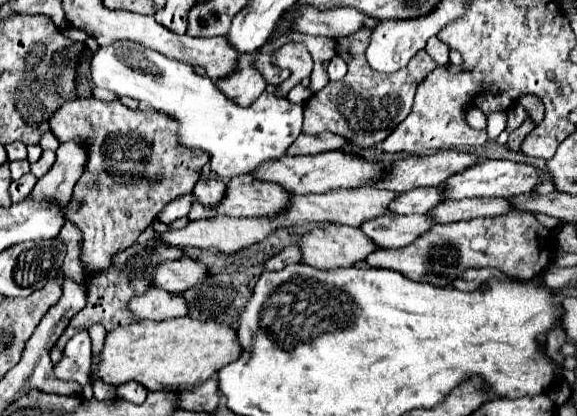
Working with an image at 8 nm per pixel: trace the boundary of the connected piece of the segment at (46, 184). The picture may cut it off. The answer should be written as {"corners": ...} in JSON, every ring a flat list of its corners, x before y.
{"corners":[[79,141,61,143,53,167,37,181,35,197,55,197,55,201,69,201,75,183,87,167,87,147]]}

